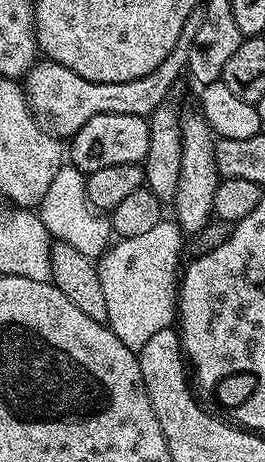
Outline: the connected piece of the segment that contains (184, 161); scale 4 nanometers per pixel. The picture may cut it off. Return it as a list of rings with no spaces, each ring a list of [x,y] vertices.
[[[184,111],[181,116],[183,126],[183,149],[181,150],[181,182],[173,201],[175,214],[173,220],[184,233],[199,232],[210,220],[213,220],[215,207],[213,194],[217,194],[217,186],[221,179],[215,165],[213,151],[217,139],[202,111]]]

